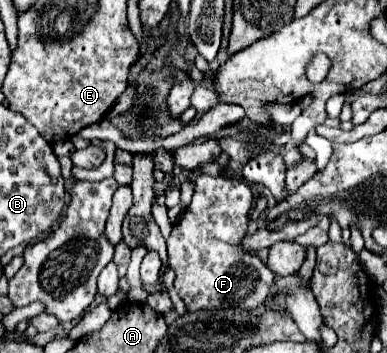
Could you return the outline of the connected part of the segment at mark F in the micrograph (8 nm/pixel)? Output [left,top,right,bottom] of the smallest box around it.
[167,175,275,311]

